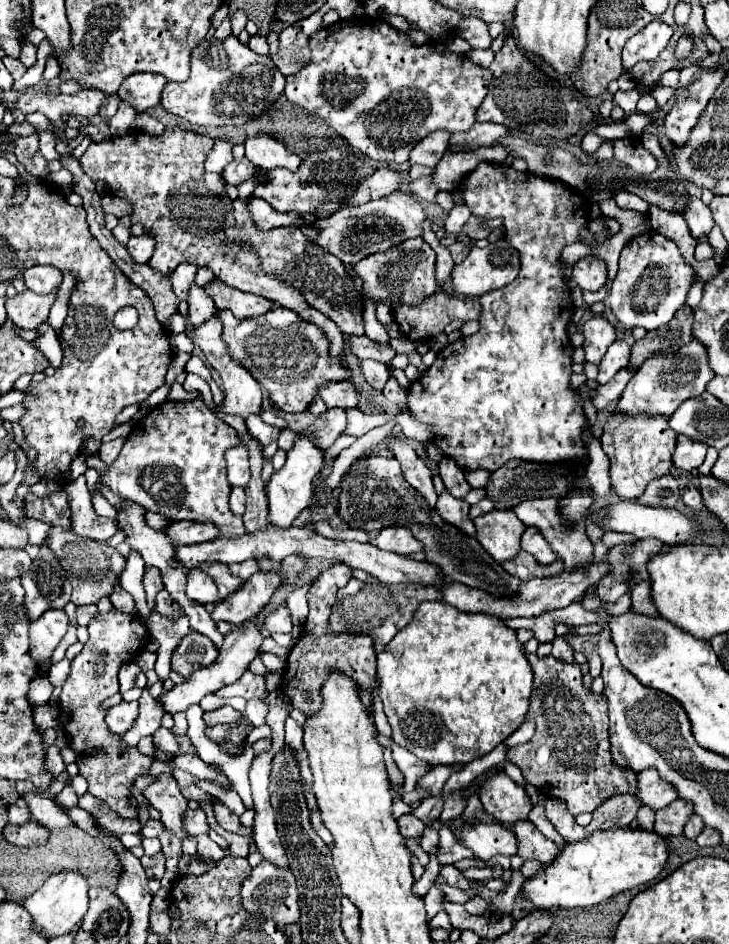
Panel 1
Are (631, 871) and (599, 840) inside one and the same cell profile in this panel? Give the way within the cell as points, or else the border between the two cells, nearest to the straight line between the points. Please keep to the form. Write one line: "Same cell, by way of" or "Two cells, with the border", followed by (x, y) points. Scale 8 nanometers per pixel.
Same cell, by way of (626, 869)

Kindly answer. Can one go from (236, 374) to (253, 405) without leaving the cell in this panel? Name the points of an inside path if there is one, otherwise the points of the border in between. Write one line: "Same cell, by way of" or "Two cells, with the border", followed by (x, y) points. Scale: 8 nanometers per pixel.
Same cell, by way of (242, 390)

